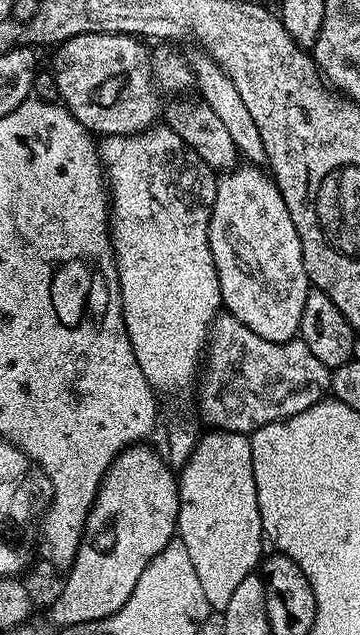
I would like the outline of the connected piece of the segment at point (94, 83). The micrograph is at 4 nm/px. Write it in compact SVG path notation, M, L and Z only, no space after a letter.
M103 33L103 34L79 34L75 38L68 39L67 42L60 44L54 51L55 59L53 61L53 71L55 73L55 85L59 93L58 100L65 106L72 116L84 128L90 131L97 137L104 137L106 135L133 135L137 131L143 131L146 127L154 126L158 122L159 116L163 111L163 98L161 99L161 91L181 91L177 93L185 93L185 91L194 86L194 68L191 66L190 60L187 61L177 51L172 51L172 46L169 45L157 45L153 52L149 52L150 44L142 41L140 38L132 35L116 35L115 33Z

